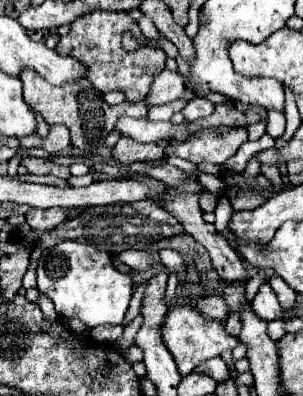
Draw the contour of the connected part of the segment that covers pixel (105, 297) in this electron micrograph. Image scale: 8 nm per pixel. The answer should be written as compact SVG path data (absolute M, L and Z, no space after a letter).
M64 241L46 251L40 261L38 261L38 291L48 295L56 307L56 313L60 317L76 317L88 327L96 325L118 325L124 321L124 315L128 311L128 303L132 297L132 277L130 275L120 275L120 271L114 271L114 265L110 263L110 255L98 251L96 247L74 243L74 241Z

